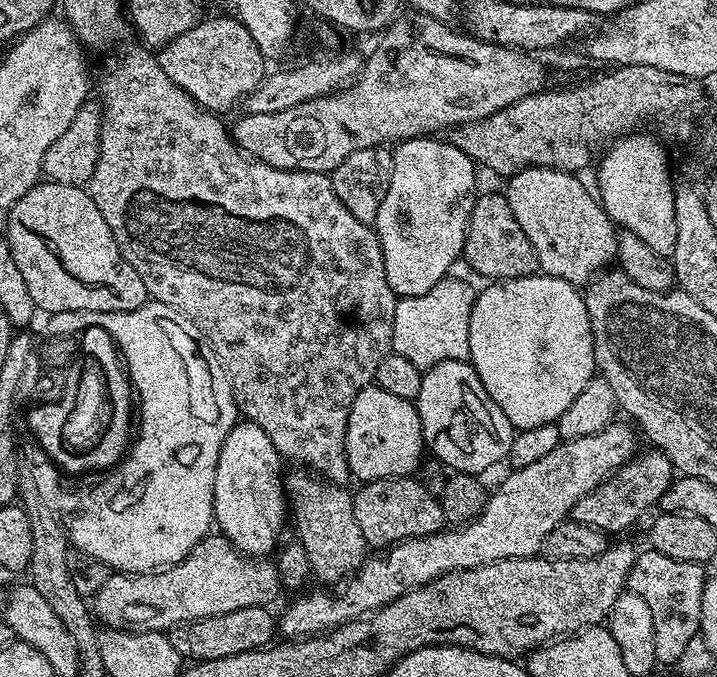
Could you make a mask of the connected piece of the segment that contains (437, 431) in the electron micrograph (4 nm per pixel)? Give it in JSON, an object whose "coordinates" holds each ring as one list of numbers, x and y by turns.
{"coordinates":[[447,360,427,369,422,378,422,390,418,390,418,398,414,403,427,451,439,460,445,469,453,473,484,474,487,468,494,467,499,460,507,461,514,429,506,414,502,414,498,402,494,402,494,398,486,394,475,368,468,360]]}

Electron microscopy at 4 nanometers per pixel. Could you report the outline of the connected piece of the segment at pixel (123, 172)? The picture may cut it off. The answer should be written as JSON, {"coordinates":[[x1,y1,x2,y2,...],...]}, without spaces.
{"coordinates":[[124,40,117,46,116,61,100,84,100,153,86,191,94,198,94,206,102,210,102,218,106,218,106,226,110,226,120,253,126,262,130,262,130,266,134,266,134,270,138,270,142,282,146,282,149,297,157,304,173,308,207,343,208,340,212,343,217,358,221,360,217,361,232,381,232,393,236,395,239,415,247,423,257,424,266,430,266,438,274,442,285,461,293,460,296,463,293,465,303,466,332,484,343,485,344,479,350,476,348,455,344,453,350,406,354,406,354,398,358,398,361,390,375,381,378,362,392,352,394,310,398,297,386,282,380,240,369,225,358,222,358,218,354,218,354,214,342,206,338,194,334,194,331,175,282,170,240,151,229,125,224,125,217,113,208,112,194,102,186,90,174,86,151,47,132,40]]}

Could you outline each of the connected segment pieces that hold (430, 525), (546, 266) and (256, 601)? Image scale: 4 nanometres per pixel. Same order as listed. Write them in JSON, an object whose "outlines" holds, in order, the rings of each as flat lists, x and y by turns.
{"outlines":[[[391,476,388,480,370,480,359,485,360,489,355,489,352,501,354,502,354,519,358,522,359,528,362,530,362,538,366,538,369,549,387,550,394,544,399,544,401,540,410,540,412,538,422,538,423,536,433,536,436,532,443,532,446,528,446,521,442,514,442,506,439,499,432,495,430,490,423,484,420,484,416,478,412,476]],[[524,168,518,174,507,177,508,205,518,218,518,226,534,246,534,254,540,263,539,271,545,276,562,278,577,286,587,286,594,277,611,265,616,258,617,225,605,214,599,199,580,181,579,175,557,168]],[[209,534,182,562,155,572,117,572,108,577,106,586,94,597,94,616,104,628,122,628,130,632,164,632,189,620,201,620,234,610,267,605,282,592,282,577,268,558,249,558,238,551,223,534]]]}

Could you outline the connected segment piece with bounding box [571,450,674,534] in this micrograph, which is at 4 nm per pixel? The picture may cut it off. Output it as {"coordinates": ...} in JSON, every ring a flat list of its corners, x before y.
{"coordinates":[[641,451,633,456,605,484,586,494,586,498,582,498,574,506,571,519,591,528,615,534,615,532,626,531,647,508,655,509,659,505,662,494,666,494,666,490,672,484,674,469,663,452,651,451]]}

